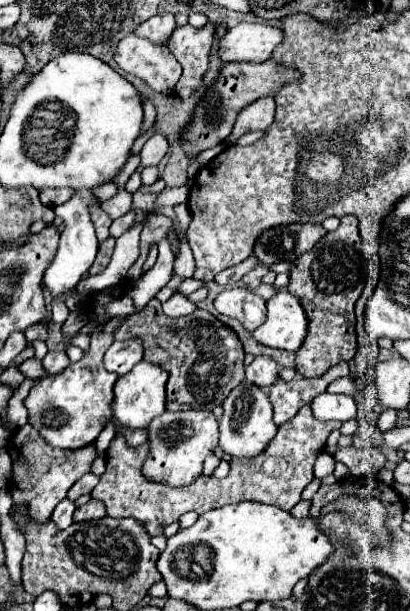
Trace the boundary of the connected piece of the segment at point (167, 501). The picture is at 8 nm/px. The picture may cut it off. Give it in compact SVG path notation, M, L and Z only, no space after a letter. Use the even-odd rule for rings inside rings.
M309 405L301 407L301 411L289 419L285 425L279 425L277 435L267 445L265 453L249 459L231 459L231 471L225 479L213 479L201 475L195 483L183 487L171 487L165 483L155 483L145 479L141 473L141 465L149 455L149 445L131 447L125 437L119 433L111 441L105 457L107 471L101 475L97 487L91 491L93 499L101 499L107 507L109 517L133 517L145 523L149 535L161 535L163 529L171 523L177 523L179 517L187 511L197 511L199 515L223 505L239 503L239 501L259 501L277 505L285 511L293 509L301 501L301 491L313 479L313 465L317 455L325 449L327 437L341 423L321 423L313 417Z

